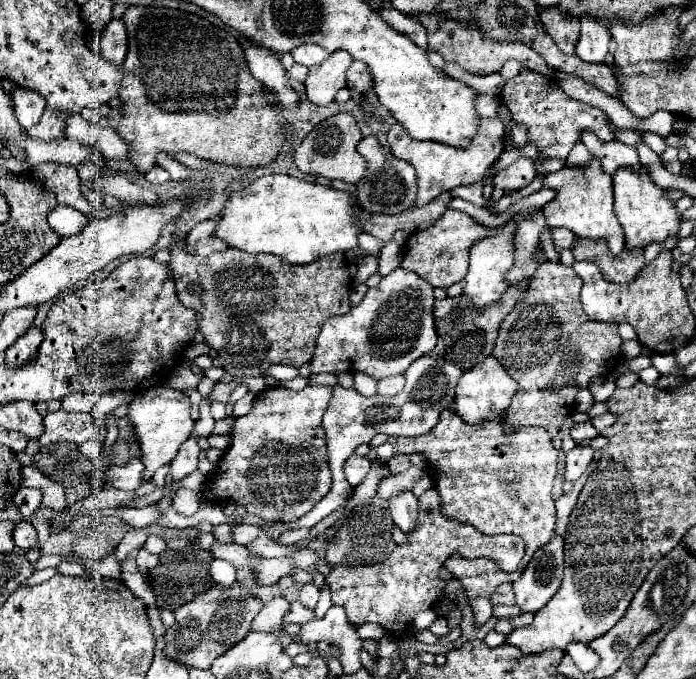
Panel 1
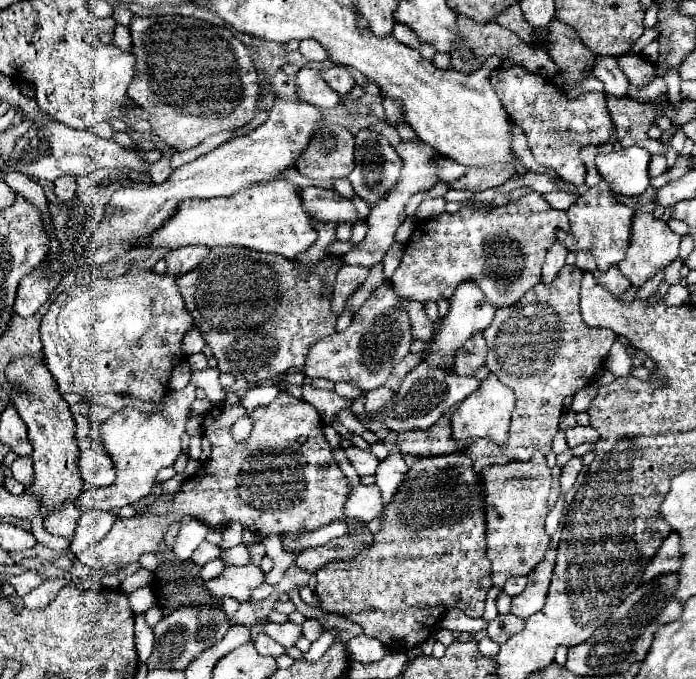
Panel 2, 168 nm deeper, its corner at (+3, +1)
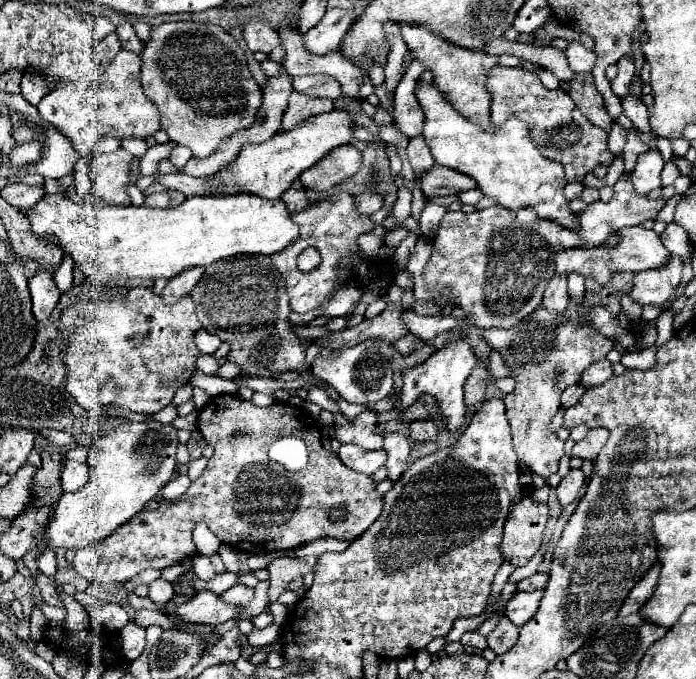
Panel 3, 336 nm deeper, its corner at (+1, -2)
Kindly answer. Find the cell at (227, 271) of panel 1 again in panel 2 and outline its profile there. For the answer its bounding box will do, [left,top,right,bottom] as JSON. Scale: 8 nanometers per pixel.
[176,247,340,381]

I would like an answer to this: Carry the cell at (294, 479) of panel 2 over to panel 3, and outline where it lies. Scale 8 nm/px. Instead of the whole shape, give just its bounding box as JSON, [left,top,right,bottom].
[72,394,382,590]

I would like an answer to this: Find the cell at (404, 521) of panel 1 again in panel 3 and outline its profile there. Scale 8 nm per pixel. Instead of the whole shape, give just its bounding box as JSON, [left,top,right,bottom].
[384,432,410,482]

